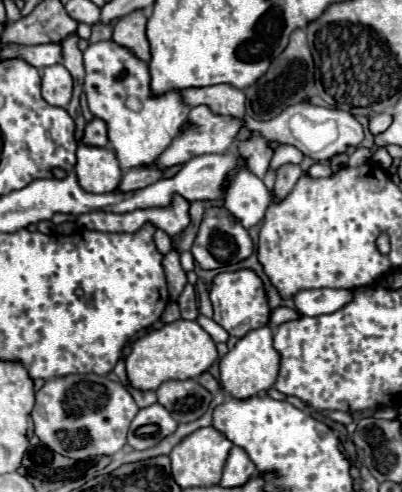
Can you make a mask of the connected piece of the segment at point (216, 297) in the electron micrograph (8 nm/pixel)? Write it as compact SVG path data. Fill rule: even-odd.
M251 270L223 272L223 274L215 276L213 288L209 292L209 298L211 298L213 310L215 310L213 320L217 324L221 324L231 336L243 338L251 330L257 330L257 328L261 328L261 326L265 326L269 322L271 310L267 306L263 284L261 284L261 280Z

